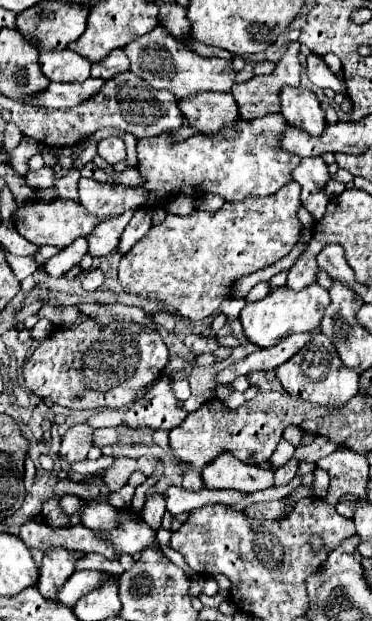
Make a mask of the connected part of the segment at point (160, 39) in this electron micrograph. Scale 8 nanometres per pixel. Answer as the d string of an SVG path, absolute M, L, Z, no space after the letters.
M157 26L143 38L127 44L123 48L127 58L131 60L131 72L143 78L155 90L169 90L177 98L189 98L199 92L231 92L233 84L237 84L237 72L223 58L203 58L197 52L187 50L181 42L171 38L163 26Z

